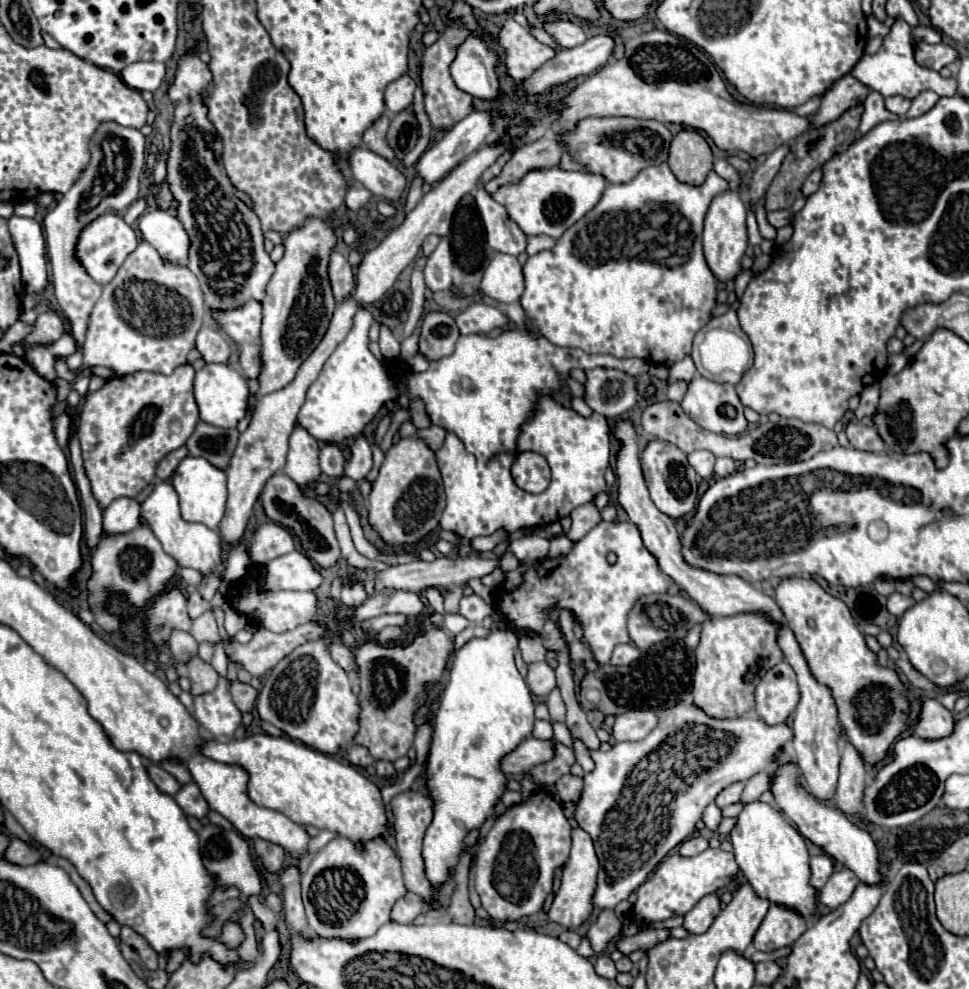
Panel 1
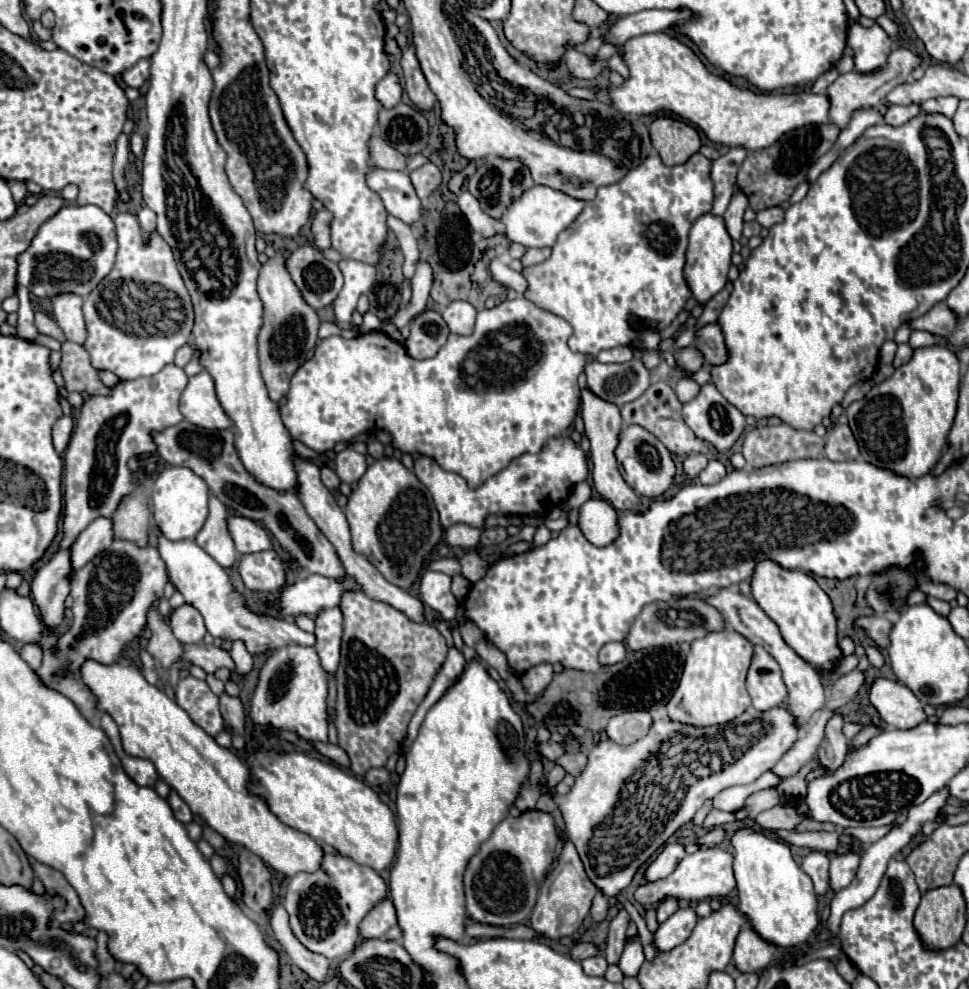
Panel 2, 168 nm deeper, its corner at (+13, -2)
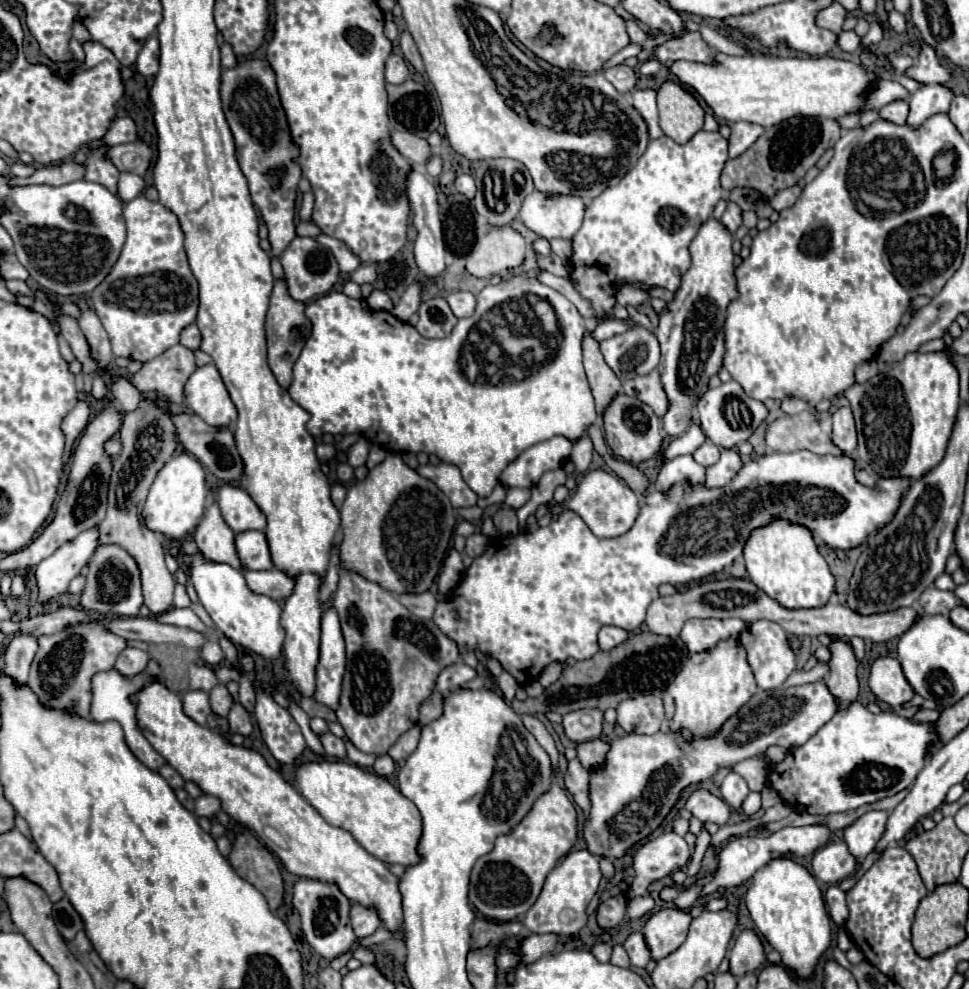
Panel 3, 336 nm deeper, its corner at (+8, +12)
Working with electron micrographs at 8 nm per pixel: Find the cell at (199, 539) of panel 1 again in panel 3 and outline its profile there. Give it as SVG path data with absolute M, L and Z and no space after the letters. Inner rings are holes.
M196 551L194 555L182 553L180 561L186 567L186 571L190 573L190 581L194 585L198 599L204 605L206 613L212 617L212 621L218 625L218 629L228 639L232 639L236 645L244 647L246 651L262 655L266 659L280 657L286 631L280 625L282 607L278 601L274 601L266 595L252 593L246 585L242 569L234 569L228 563L210 561L202 555L202 551Z

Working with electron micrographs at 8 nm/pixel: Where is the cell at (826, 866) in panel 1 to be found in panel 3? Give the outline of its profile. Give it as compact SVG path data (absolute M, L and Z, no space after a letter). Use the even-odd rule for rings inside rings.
M830 841L812 855L812 869L820 881L840 883L854 873L856 861L854 857L850 857L850 853L846 853L844 843Z

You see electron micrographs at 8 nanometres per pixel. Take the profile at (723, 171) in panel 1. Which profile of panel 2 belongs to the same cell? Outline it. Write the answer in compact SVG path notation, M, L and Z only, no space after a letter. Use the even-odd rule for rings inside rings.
M731 147L725 155L721 155L719 159L713 161L713 169L711 169L711 179L715 183L715 203L713 203L713 215L723 215L733 191L735 191L735 177L737 171L741 167L741 163L747 157L747 149L745 147Z

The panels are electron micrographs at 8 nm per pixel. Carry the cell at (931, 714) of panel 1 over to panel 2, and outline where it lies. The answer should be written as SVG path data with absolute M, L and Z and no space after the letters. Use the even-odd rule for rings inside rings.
M879 677L871 683L869 701L881 719L897 729L911 729L925 721L923 707L911 689L905 685Z

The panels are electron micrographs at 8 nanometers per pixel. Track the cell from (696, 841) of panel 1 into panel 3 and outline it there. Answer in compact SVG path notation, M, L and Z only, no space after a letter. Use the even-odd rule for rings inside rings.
M674 831L662 833L660 837L648 841L634 855L636 877L626 891L626 897L634 899L644 895L652 881L668 877L670 873L682 869L688 863L688 859L690 859L688 843Z

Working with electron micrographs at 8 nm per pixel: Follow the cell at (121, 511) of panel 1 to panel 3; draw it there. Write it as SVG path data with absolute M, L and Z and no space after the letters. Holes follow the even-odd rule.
M96 527L86 529L76 539L62 545L46 561L40 561L40 565L36 567L40 601L48 601L56 595L66 593L68 583L80 573L80 569L96 551L98 537L100 533Z

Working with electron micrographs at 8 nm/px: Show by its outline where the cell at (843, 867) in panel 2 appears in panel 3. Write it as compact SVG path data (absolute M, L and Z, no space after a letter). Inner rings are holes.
M868 811L856 823L846 827L844 843L848 845L848 851L856 859L856 863L862 863L866 855L872 853L878 837L882 837L884 833L886 817L886 811Z

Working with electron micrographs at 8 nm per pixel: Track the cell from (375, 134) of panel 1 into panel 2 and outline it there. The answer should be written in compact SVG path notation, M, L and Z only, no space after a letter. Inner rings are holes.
M377 135L371 137L369 149L371 149L371 163L373 163L373 167L405 171L405 167L407 167L407 157L401 155L397 149L389 147L381 137L377 137Z

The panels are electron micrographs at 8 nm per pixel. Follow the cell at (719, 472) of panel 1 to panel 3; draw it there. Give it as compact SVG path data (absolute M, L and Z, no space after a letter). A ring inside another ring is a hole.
M722 449L718 463L706 467L706 485L710 487L722 487L726 485L742 467L742 459L732 449Z

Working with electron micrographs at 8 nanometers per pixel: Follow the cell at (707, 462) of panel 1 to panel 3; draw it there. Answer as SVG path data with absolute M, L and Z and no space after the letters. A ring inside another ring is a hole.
M704 441L704 443L692 453L692 457L694 457L700 465L704 465L704 467L714 465L714 461L718 461L718 457L720 457L720 447L716 447L712 441Z

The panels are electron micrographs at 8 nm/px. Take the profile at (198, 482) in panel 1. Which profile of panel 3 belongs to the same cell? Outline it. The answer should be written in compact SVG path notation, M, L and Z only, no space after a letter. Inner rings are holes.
M180 453L180 455L172 457L158 471L158 475L150 487L142 515L146 519L148 529L162 533L168 539L180 539L196 529L196 525L202 519L204 509L206 509L206 497L208 497L208 489L206 489L204 467L196 461L196 457L192 457L188 453Z

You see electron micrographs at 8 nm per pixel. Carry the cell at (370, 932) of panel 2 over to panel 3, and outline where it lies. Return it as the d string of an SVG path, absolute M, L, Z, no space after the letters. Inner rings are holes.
M352 903L350 921L352 921L354 933L358 939L370 937L382 925L382 919L380 919L376 907L364 907L360 903Z

